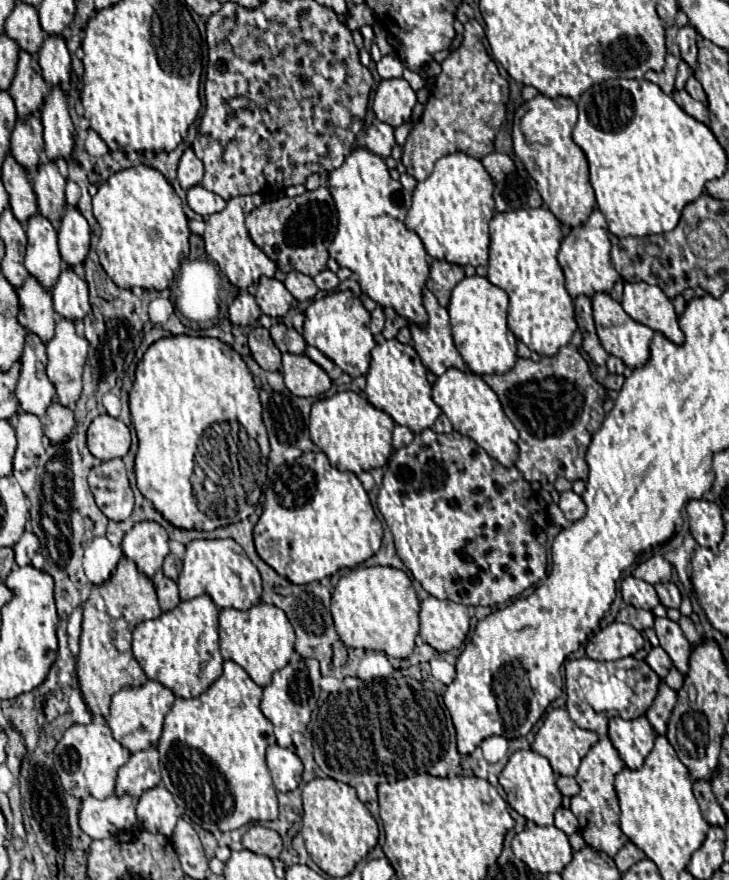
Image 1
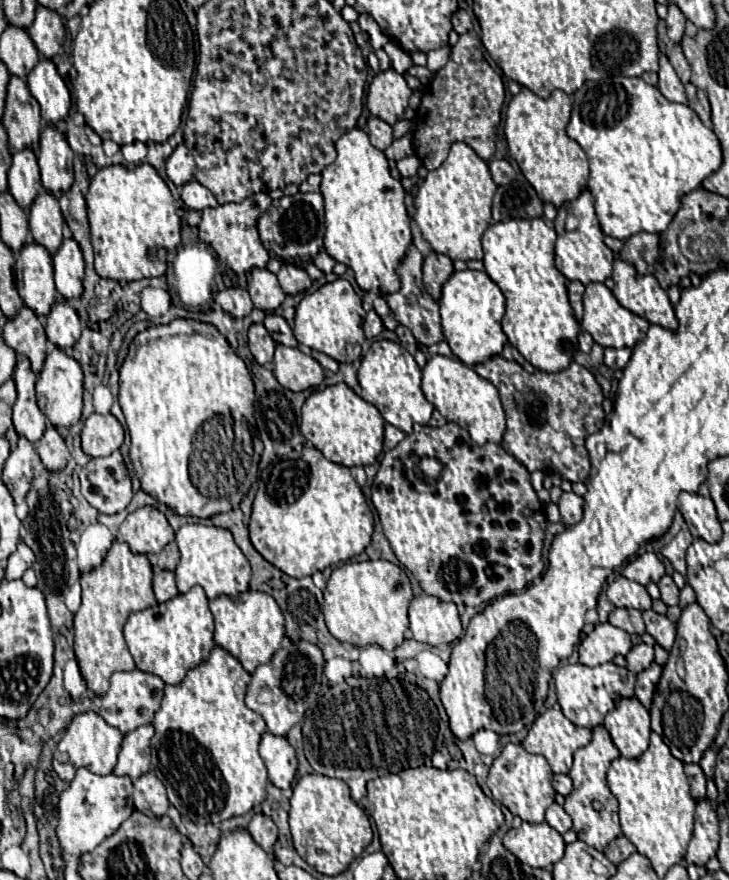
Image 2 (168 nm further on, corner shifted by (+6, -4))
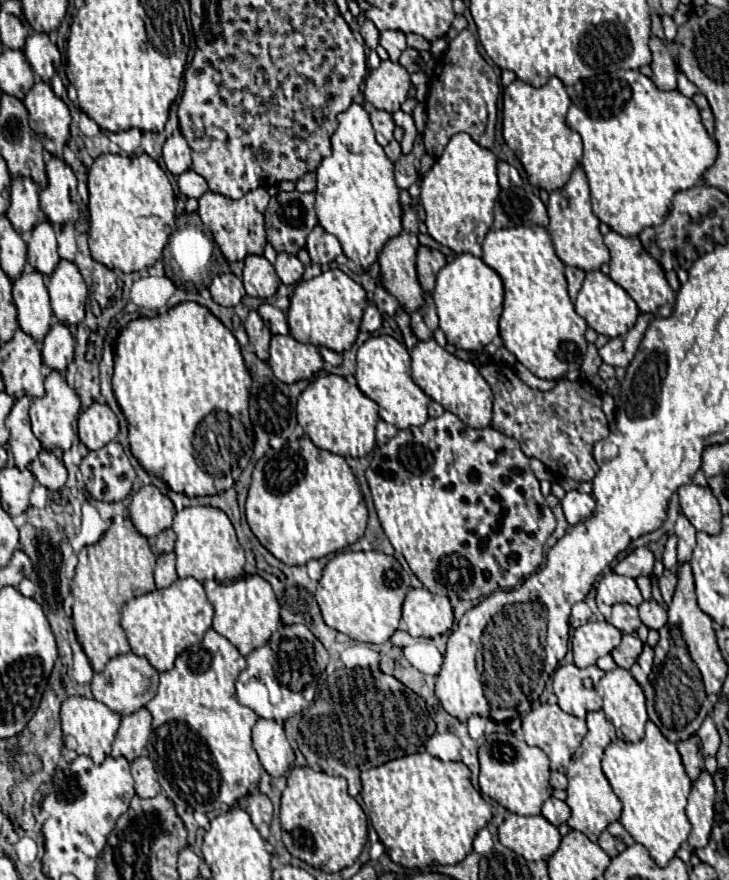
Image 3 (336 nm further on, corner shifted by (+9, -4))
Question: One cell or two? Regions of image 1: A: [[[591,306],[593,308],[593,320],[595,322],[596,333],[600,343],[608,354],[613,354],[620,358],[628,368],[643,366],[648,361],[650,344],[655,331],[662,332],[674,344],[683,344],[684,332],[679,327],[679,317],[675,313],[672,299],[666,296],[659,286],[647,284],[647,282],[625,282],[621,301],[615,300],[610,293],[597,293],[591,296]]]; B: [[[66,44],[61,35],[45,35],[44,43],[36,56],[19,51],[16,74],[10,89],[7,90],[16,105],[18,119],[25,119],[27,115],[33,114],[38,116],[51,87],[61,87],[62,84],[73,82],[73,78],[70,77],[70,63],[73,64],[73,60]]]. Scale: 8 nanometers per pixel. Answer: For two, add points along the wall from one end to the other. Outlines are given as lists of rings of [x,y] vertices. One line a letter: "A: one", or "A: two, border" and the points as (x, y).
A: two, border (621, 301), (621, 306), (634, 319), (655, 330)
B: two, border (36, 56), (41, 77), (51, 86)

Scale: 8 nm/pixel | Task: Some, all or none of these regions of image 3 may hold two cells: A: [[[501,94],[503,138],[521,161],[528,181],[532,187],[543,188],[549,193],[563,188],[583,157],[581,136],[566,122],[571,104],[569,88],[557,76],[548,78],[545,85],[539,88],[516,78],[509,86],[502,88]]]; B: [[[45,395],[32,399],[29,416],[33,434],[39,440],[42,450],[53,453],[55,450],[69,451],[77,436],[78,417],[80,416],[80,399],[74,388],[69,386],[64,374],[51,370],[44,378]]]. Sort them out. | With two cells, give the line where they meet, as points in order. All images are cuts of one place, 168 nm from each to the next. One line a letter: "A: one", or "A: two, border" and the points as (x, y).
A: one
B: one

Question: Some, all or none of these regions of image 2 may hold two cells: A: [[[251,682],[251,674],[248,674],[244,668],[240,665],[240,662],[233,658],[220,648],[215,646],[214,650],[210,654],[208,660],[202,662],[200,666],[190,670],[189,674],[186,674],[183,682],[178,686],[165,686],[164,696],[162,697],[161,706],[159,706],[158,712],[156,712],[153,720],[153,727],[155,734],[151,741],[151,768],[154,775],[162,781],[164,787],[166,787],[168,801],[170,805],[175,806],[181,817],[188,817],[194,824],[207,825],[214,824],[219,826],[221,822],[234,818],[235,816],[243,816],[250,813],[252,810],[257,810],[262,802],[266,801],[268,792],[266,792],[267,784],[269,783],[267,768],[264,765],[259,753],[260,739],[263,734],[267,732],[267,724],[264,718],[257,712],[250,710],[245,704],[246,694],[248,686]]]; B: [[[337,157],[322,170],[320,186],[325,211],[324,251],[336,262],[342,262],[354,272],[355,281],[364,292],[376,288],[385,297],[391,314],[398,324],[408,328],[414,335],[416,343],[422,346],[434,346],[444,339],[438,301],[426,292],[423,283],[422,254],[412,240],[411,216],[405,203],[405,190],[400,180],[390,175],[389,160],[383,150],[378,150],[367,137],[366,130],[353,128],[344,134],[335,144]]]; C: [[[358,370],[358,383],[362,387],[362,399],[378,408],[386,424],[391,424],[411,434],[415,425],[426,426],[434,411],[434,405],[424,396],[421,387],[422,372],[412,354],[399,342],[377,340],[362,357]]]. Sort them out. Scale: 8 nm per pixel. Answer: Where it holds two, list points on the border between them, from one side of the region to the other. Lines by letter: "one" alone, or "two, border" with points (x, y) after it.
A: one
B: two, border (412, 244), (396, 270), (400, 287), (385, 297)
C: one

